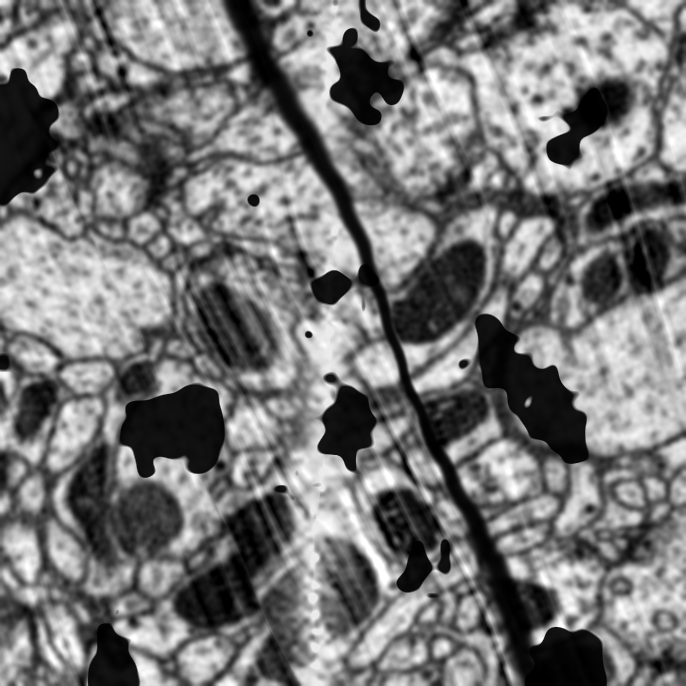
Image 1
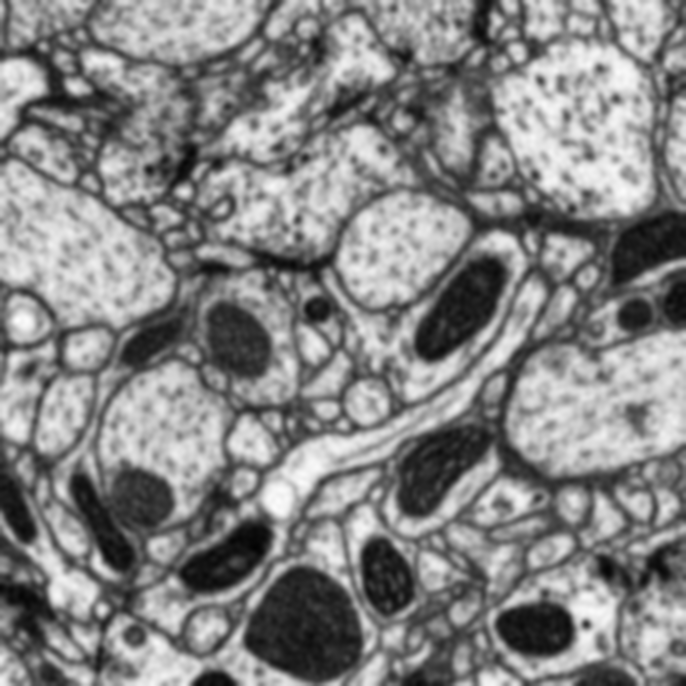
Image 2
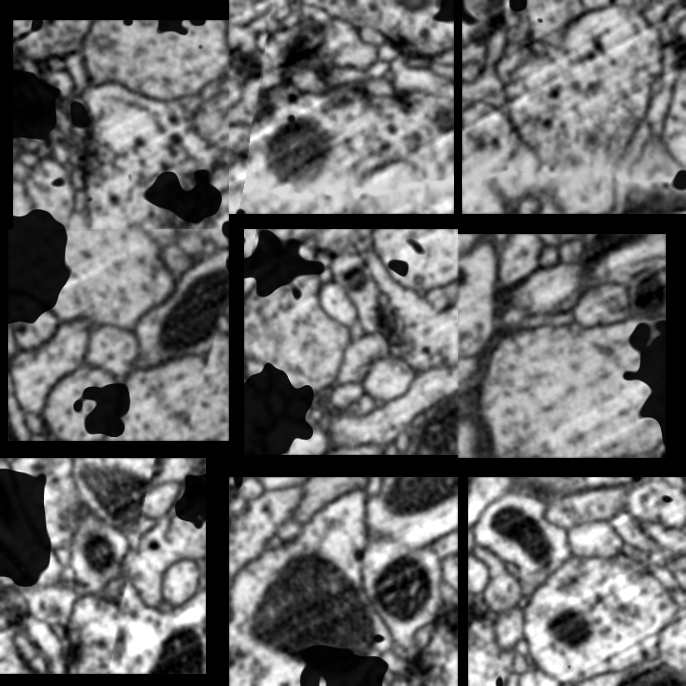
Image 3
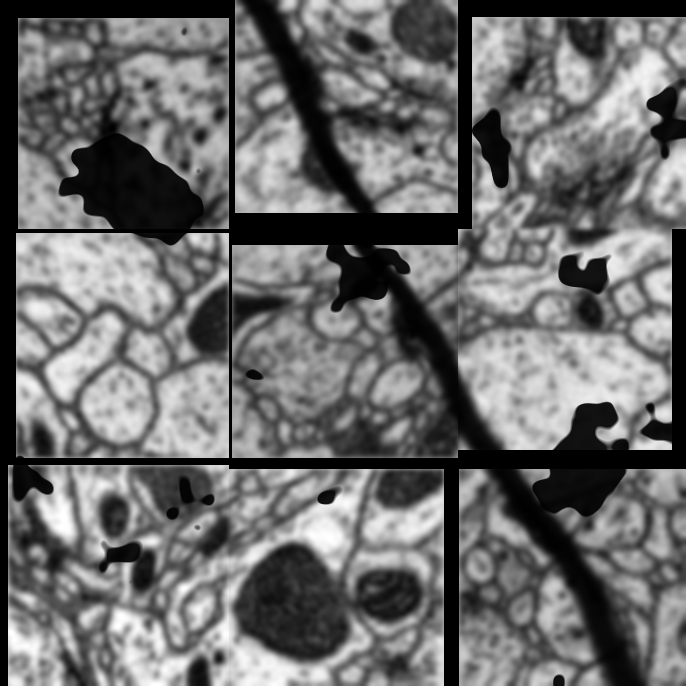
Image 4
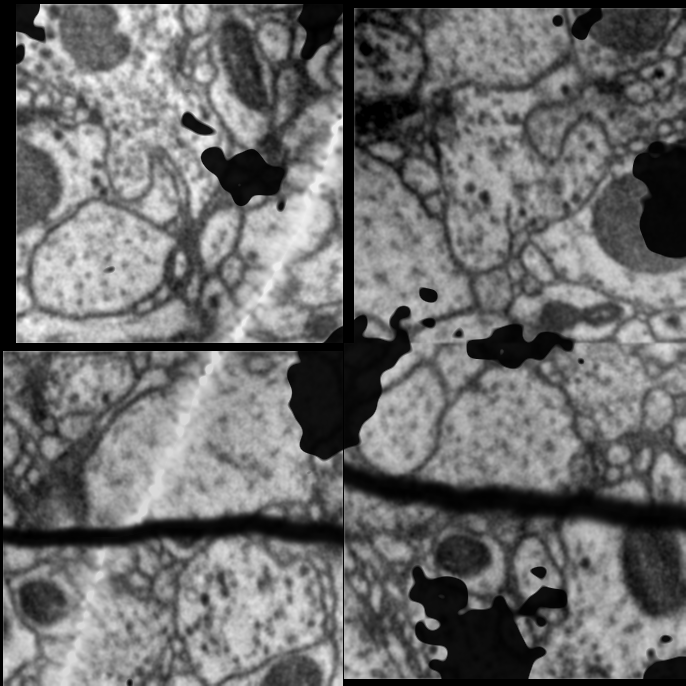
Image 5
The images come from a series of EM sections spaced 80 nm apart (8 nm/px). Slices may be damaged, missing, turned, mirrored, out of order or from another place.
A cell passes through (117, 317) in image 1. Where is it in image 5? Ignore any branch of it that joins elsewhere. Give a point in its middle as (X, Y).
(358, 237)

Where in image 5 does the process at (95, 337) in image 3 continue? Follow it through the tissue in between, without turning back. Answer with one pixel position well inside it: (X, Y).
(459, 363)

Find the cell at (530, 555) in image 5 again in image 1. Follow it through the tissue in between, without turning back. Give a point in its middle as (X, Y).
(203, 660)

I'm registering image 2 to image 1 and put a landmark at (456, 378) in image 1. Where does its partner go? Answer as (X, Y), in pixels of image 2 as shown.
(468, 406)

